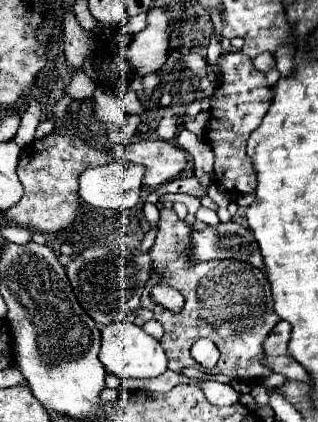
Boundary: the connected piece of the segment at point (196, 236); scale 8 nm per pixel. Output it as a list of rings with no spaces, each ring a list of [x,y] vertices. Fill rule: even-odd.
[[[236,221],[218,223],[216,227],[204,227],[202,231],[190,231],[188,257],[192,263],[212,259],[238,259],[262,269],[264,261],[252,231]]]

